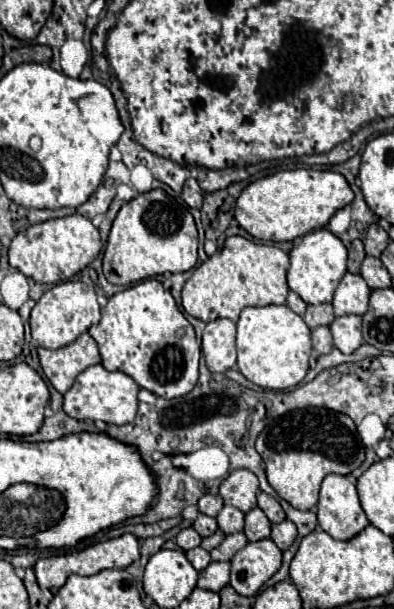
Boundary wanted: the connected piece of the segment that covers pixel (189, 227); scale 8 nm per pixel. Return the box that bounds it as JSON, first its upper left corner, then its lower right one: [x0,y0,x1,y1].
[103,188,198,286]

